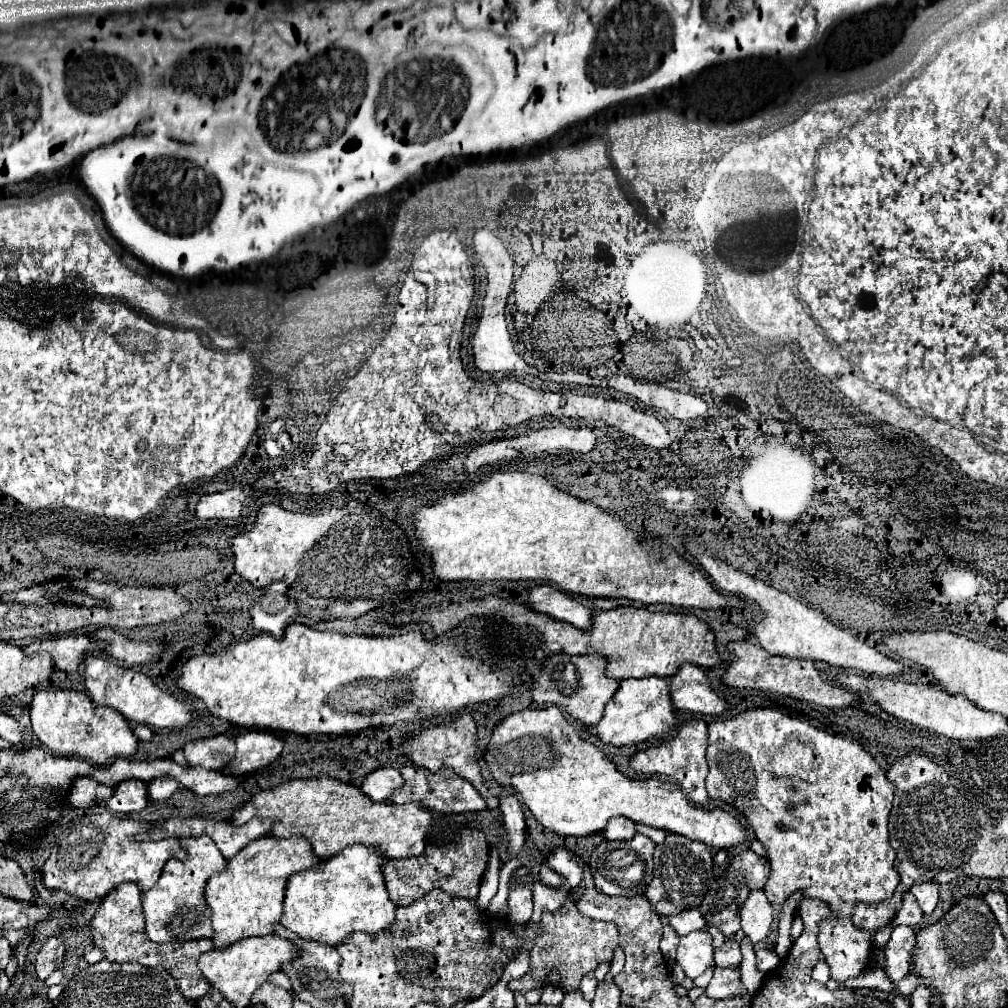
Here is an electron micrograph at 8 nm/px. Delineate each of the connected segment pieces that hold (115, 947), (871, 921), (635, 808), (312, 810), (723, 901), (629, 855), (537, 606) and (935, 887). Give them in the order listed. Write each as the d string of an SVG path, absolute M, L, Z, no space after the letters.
M122 883L122 887L116 887L110 895L104 897L100 903L98 911L94 913L90 921L90 935L92 941L98 949L104 951L104 957L114 963L126 963L134 961L144 967L158 967L162 965L176 981L180 993L186 999L200 999L208 993L210 985L206 979L202 979L202 973L198 971L198 957L206 951L212 949L210 939L190 939L190 941L178 941L178 943L166 943L166 945L156 945L146 939L144 931L144 915L142 915L142 903L140 903L142 893L134 883Z
M898 891L890 901L884 901L880 905L856 905L854 907L854 923L864 927L866 931L878 931L884 929L892 923L892 911L896 911L900 907L900 899L898 899Z
M558 707L546 709L526 709L520 713L508 715L498 727L492 729L488 751L484 753L484 761L490 767L494 781L500 787L512 787L516 793L522 795L526 807L542 823L546 829L558 835L572 835L572 837L586 837L606 827L610 817L622 815L632 819L634 823L652 825L658 829L666 829L678 835L684 835L694 841L702 841L716 849L726 849L730 845L738 845L746 841L746 829L738 823L738 817L722 811L722 809L698 809L692 805L680 787L670 781L662 781L660 777L648 779L630 779L616 769L616 765L590 741L582 741L580 733L568 723Z
M332 777L294 779L274 789L260 791L234 811L230 823L242 825L252 817L274 819L288 831L288 835L304 837L312 845L312 851L318 859L328 859L330 855L342 851L342 847L354 843L366 847L376 845L378 853L384 859L416 857L422 855L426 841L438 835L438 819L434 819L430 811L420 807L418 803L374 803L372 799L364 797L358 787Z
M746 849L730 859L726 871L716 879L716 885L708 891L704 897L700 911L704 913L708 925L716 925L726 937L732 937L740 929L740 913L738 909L744 905L752 889L762 889L768 879L768 863L762 855L756 855L754 851Z
M636 833L630 841L602 841L590 855L590 873L594 877L594 885L598 891L606 895L642 895L646 891L646 885L650 883L650 871L654 867L652 855L654 855L654 841L648 837Z
M540 585L528 591L528 603L534 611L546 613L558 621L570 623L582 631L590 629L592 615L590 609L580 605L578 601L570 599L566 593L552 585Z
M928 881L928 883L922 883L922 885L914 885L910 891L912 891L912 895L916 897L918 905L922 907L922 911L926 915L930 915L936 909L936 903L938 903L938 897L940 897L940 885L938 883Z

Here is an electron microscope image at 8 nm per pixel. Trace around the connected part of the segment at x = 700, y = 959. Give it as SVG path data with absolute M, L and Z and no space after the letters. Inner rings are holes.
M694 931L686 937L682 937L680 945L678 945L676 961L684 969L686 977L690 977L690 979L696 979L708 967L712 967L714 965L714 947L712 947L710 933Z

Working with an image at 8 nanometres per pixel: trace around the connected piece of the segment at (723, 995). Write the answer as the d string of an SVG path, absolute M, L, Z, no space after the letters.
M714 967L714 977L706 987L706 995L712 999L732 999L746 993L746 987L740 981L738 967Z

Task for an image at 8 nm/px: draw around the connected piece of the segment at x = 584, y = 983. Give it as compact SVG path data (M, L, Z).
M590 973L590 975L586 975L582 981L580 981L580 993L582 993L582 997L586 999L586 1001L592 1001L594 999L594 991L596 991L596 985L598 985L598 981L596 981L596 977L594 977L594 973Z

